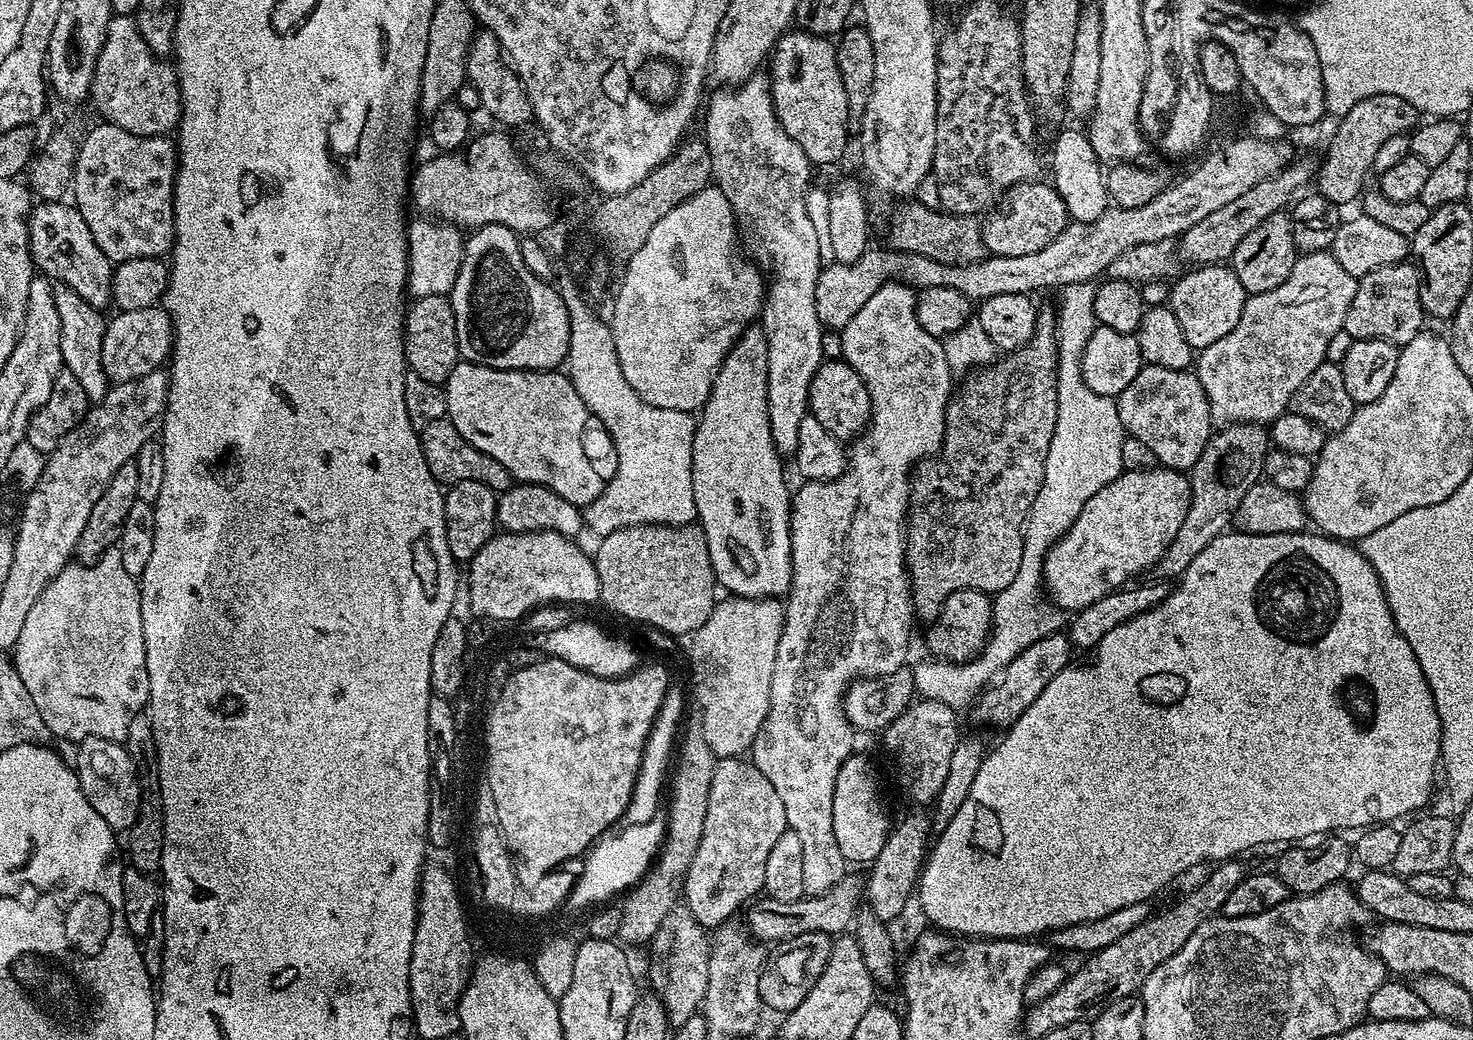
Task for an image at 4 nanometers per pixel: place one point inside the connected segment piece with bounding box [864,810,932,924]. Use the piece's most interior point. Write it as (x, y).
(894, 873)

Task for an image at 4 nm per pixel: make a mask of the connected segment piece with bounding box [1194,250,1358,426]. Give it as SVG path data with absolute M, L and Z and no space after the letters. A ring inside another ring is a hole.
M1331 251L1306 252L1297 255L1289 277L1277 289L1249 295L1244 302L1242 318L1238 318L1238 326L1234 326L1234 330L1230 330L1230 334L1226 334L1226 338L1218 338L1218 342L1199 349L1194 360L1194 371L1202 382L1202 390L1206 390L1206 398L1210 402L1210 414L1213 421L1220 426L1225 424L1262 424L1268 426L1271 425L1272 421L1277 420L1291 405L1294 394L1310 378L1310 374L1314 374L1314 370L1318 370L1318 366L1325 363L1326 346L1330 346L1330 338L1334 338L1334 334L1338 334L1343 329L1346 310L1350 310L1350 302L1354 302L1357 283L1357 277L1346 274L1346 270L1342 268L1342 262L1338 262L1338 258L1332 255Z

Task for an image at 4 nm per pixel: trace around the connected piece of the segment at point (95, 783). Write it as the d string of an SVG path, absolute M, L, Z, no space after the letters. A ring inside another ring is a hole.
M88 736L85 740L79 741L75 748L76 764L74 760L74 771L78 782L82 786L82 794L86 794L90 806L94 806L94 810L98 810L98 814L102 814L103 820L106 821L106 826L110 826L113 832L117 834L127 833L128 829L134 826L134 822L138 818L142 791L138 770L130 758L127 747L123 743L114 740Z

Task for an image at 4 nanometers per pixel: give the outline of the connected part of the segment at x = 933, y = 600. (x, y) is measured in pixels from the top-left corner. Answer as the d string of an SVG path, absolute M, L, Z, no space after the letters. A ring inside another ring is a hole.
M1050 307L1039 309L1036 317L1036 329L1032 337L1023 344L1020 348L1015 348L1012 352L1001 355L999 358L992 361L991 364L985 364L983 368L973 371L971 374L963 377L964 385L959 385L958 391L949 399L948 409L946 410L946 418L944 419L944 440L940 444L940 451L935 456L920 461L912 470L910 477L910 495L908 497L908 519L906 521L906 563L908 566L908 575L912 586L912 607L915 615L924 619L924 622L935 620L936 615L940 613L941 606L946 602L946 598L950 598L950 594L954 594L963 588L970 590L978 590L979 592L987 592L995 594L1006 590L1006 586L1010 586L1010 582L1014 582L1014 578L1018 575L1018 566L1022 566L1022 550L1024 549L1024 522L1028 518L1028 511L1034 502L1034 498L1038 498L1038 490L1044 485L1044 475L1046 474L1046 454L1050 450L1050 438L1054 438L1054 426L1058 416L1058 394L1056 393L1056 313Z

